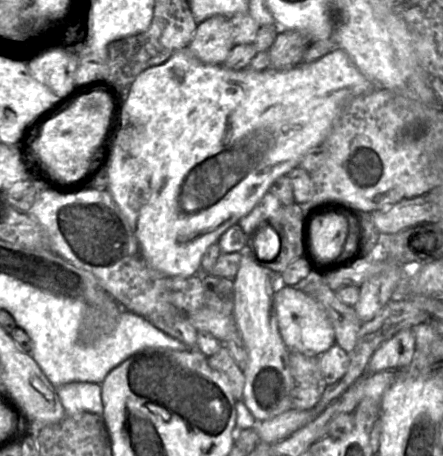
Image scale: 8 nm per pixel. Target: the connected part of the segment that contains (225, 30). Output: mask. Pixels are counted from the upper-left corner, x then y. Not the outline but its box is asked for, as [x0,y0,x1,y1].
[186,16,234,64]

